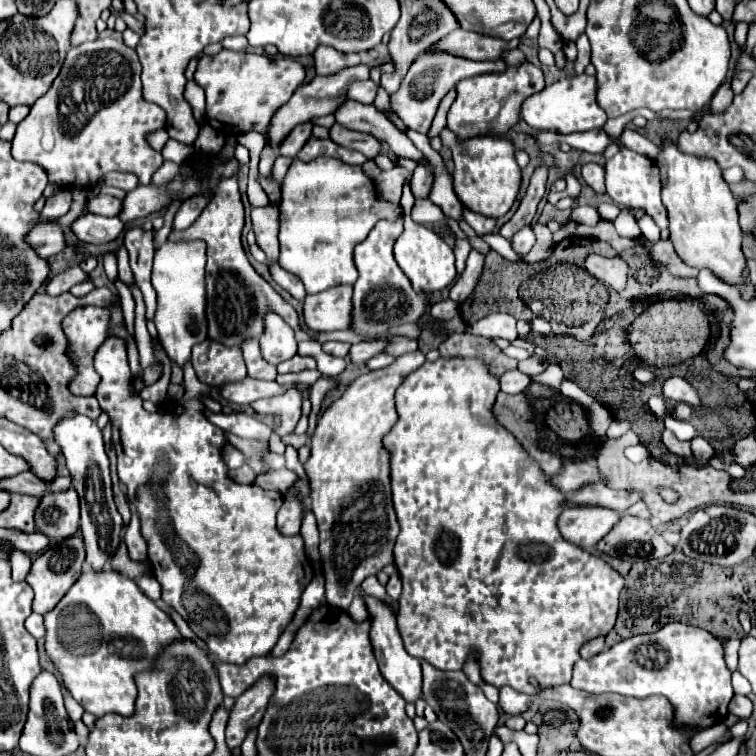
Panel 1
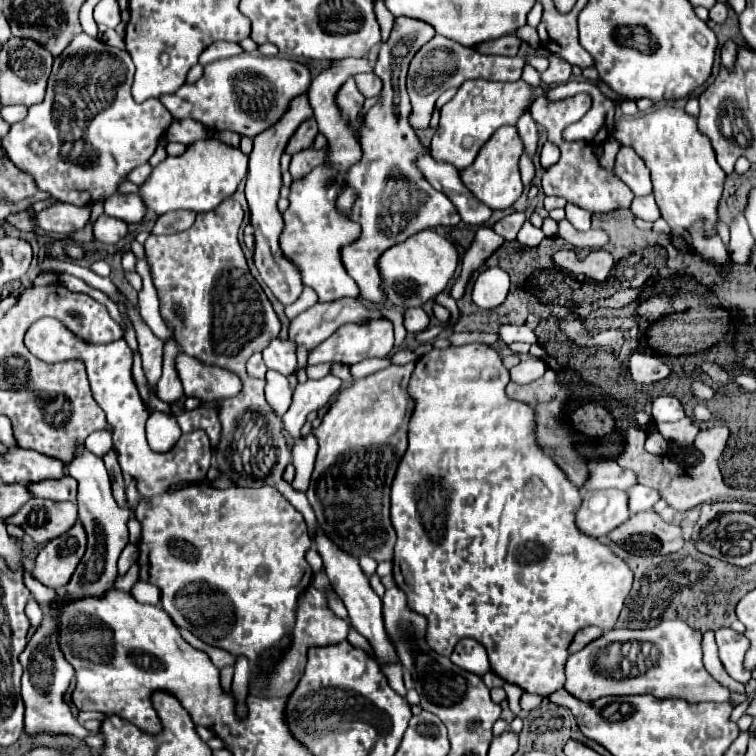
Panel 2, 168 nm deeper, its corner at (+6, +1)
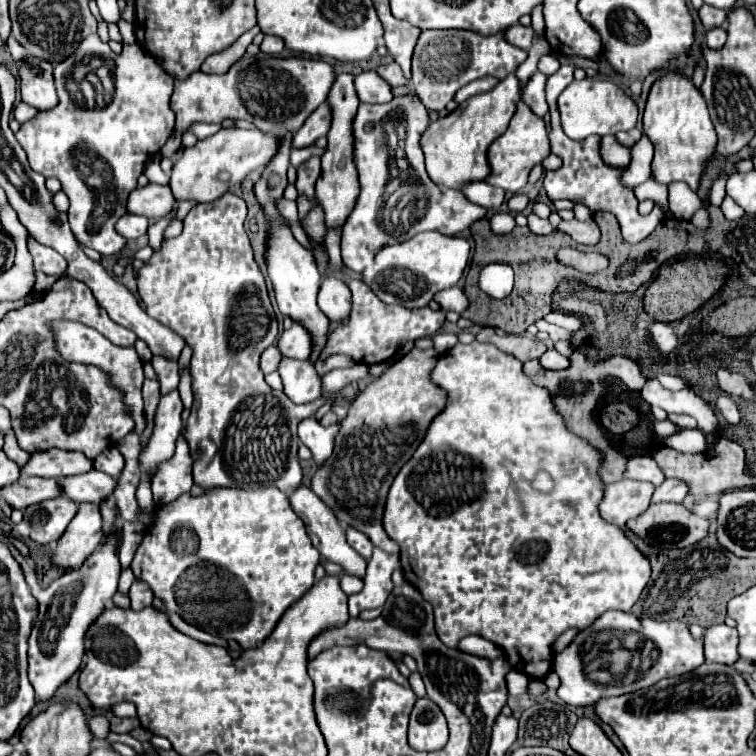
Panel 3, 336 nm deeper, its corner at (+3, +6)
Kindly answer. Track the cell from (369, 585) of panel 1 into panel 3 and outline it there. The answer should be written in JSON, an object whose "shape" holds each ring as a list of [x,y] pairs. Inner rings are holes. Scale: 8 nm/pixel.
{"shape":[[[345,528],[345,536],[347,536],[347,542],[365,558],[365,560],[369,560],[371,558],[371,550],[373,550],[373,544],[371,544],[371,540],[363,534],[363,532],[359,532],[359,530],[355,530],[355,528]]]}

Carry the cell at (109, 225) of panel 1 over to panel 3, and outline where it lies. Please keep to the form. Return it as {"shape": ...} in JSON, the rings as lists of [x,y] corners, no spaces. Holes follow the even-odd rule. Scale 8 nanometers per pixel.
{"shape":[[[125,214],[123,218],[119,218],[117,222],[117,232],[121,236],[125,236],[127,240],[135,240],[139,236],[143,236],[149,228],[149,220],[145,216],[133,216],[133,214]]]}

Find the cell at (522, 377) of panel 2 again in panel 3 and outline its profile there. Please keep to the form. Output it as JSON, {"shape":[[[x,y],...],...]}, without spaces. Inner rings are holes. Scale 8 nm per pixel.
{"shape":[[[547,350],[547,352],[541,356],[541,364],[543,364],[545,368],[551,368],[551,370],[563,370],[563,368],[567,368],[567,366],[571,364],[571,360],[569,360],[567,356],[555,352],[555,350]]]}

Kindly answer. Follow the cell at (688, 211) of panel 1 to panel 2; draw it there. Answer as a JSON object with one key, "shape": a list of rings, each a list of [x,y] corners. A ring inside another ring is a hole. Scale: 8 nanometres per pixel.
{"shape":[[[674,107],[652,109],[652,111],[644,113],[642,117],[624,117],[620,121],[616,121],[612,135],[622,145],[630,145],[644,159],[646,167],[652,173],[654,197],[656,197],[656,203],[660,207],[662,219],[670,227],[690,229],[694,223],[702,221],[704,235],[708,235],[708,237],[716,235],[716,223],[720,221],[718,219],[718,203],[722,199],[726,173],[722,171],[722,167],[718,167],[718,161],[714,157],[714,149],[712,149],[708,137],[698,133],[698,129],[696,129],[696,117],[690,117],[690,115],[684,113],[684,109],[674,109]]]}

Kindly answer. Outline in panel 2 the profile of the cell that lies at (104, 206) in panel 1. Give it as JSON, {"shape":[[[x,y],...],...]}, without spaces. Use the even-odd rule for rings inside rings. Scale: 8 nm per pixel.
{"shape":[[[114,193],[104,201],[104,213],[126,223],[140,223],[146,215],[146,207],[138,195],[118,195]]]}

